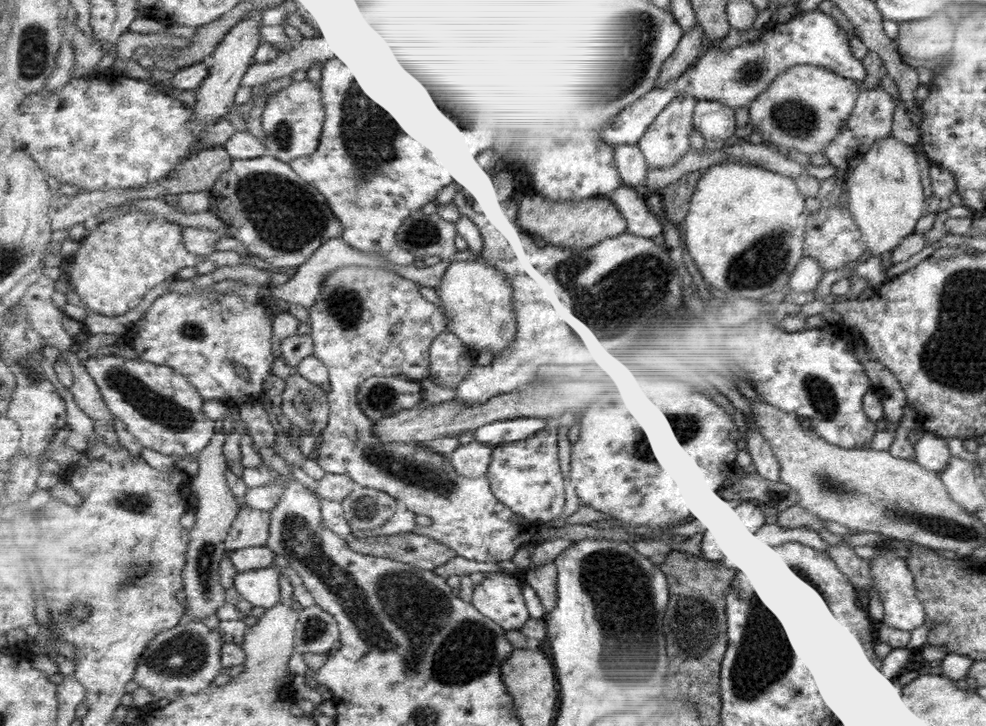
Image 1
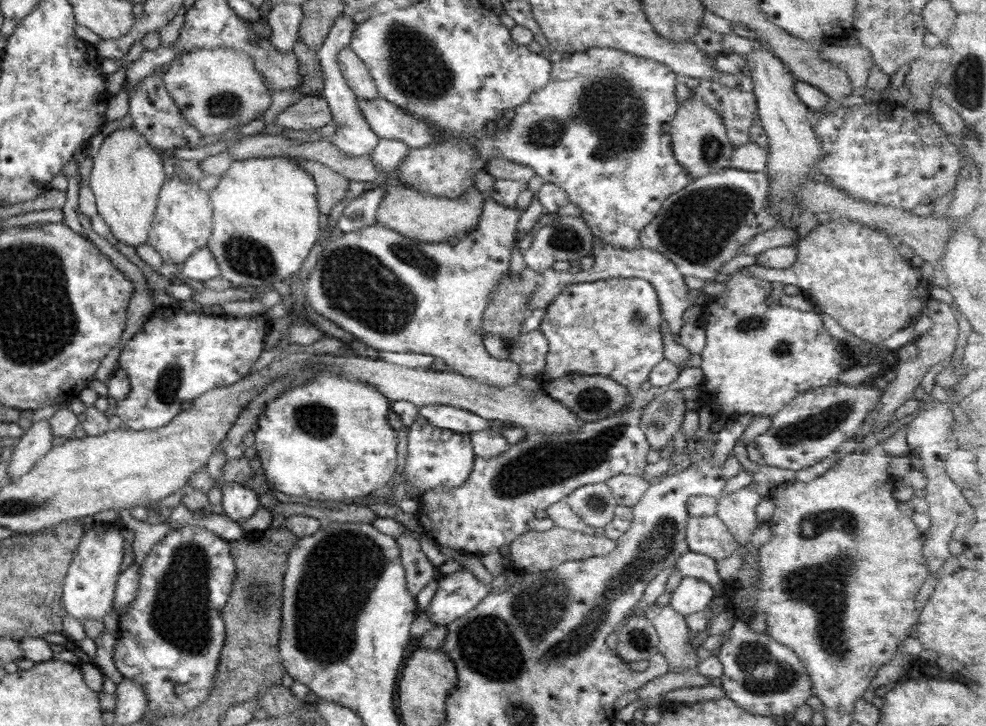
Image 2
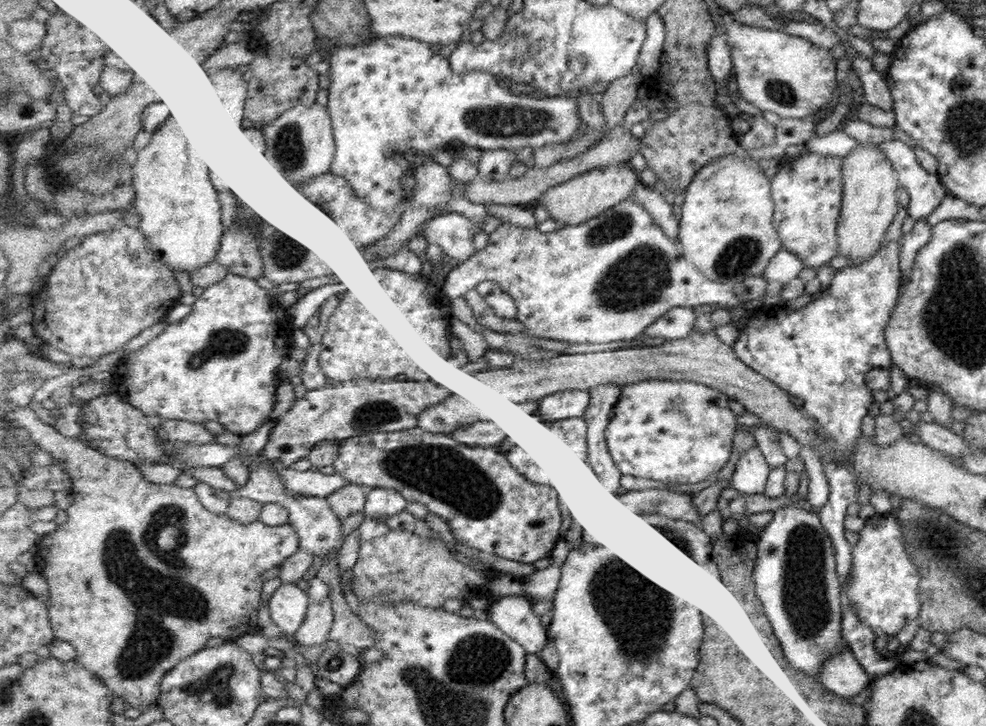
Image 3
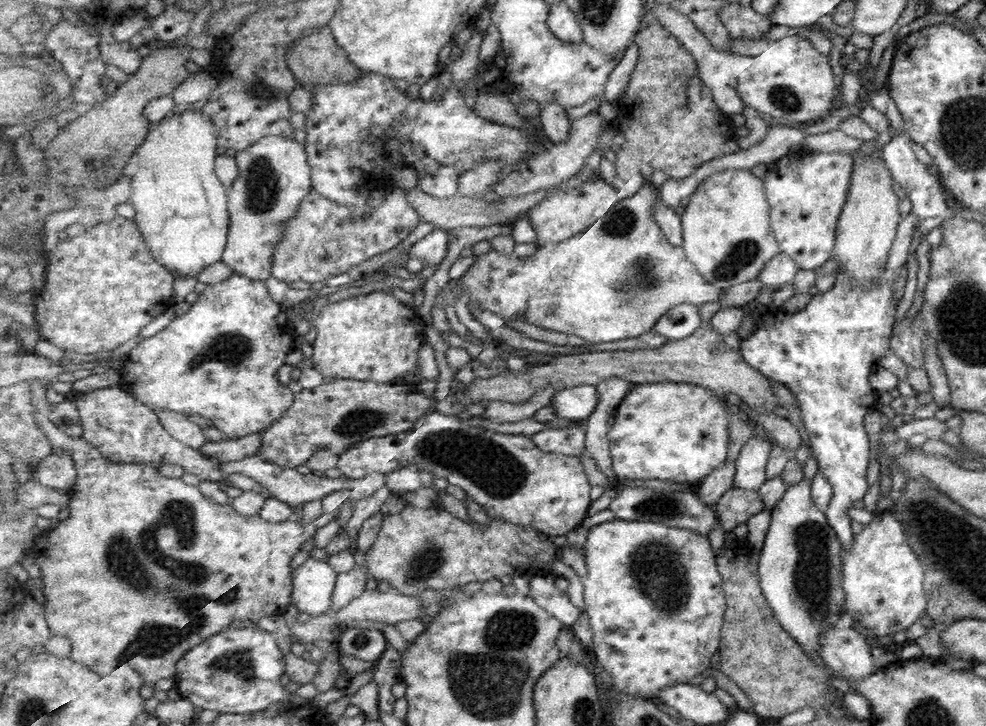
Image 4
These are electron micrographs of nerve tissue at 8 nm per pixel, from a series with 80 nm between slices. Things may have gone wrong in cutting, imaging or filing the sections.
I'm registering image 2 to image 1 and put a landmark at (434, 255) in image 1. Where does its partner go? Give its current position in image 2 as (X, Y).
(557, 258)

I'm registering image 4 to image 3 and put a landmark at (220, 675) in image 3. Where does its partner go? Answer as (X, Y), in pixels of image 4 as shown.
(243, 653)

